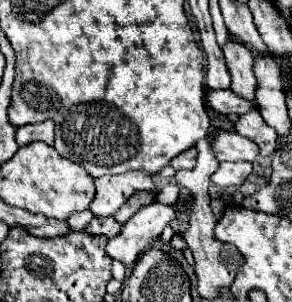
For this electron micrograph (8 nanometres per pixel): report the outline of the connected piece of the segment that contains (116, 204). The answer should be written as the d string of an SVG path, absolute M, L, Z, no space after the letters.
M124 172L116 176L96 178L96 196L88 210L94 216L114 216L118 208L138 190L154 190L150 174L144 172Z

